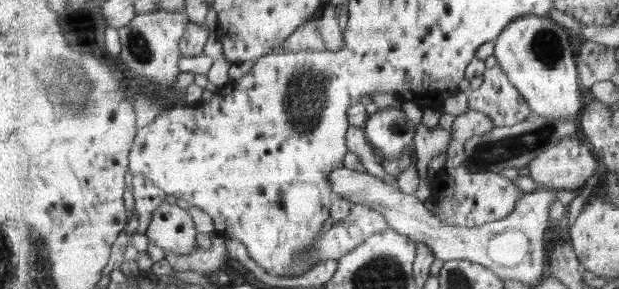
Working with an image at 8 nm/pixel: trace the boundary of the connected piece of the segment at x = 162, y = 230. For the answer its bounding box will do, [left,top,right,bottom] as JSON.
[145,203,199,256]

